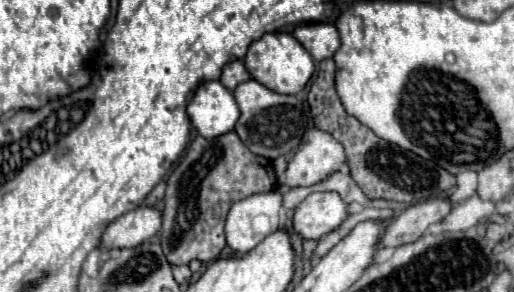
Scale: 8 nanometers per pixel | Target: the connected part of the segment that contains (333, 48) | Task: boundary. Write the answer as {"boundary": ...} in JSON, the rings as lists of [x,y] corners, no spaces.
{"boundary":[[[304,24],[292,32],[304,48],[308,48],[310,56],[320,62],[326,58],[334,58],[340,48],[340,34],[334,24]]]}

